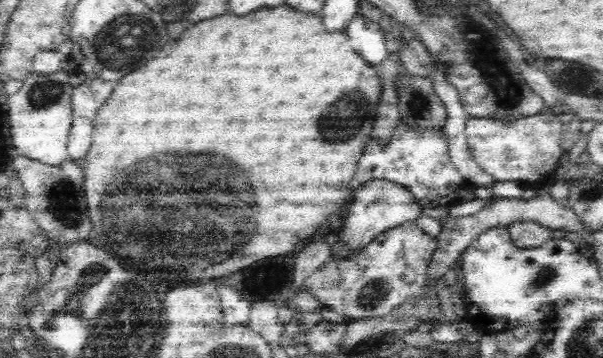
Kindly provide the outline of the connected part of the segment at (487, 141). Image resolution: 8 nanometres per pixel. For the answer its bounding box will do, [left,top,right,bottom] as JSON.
[464,110,565,186]

